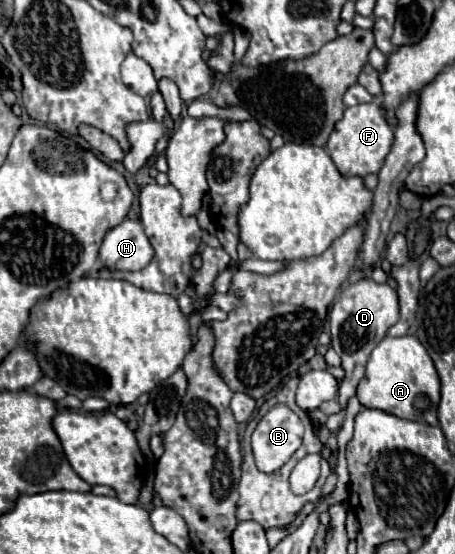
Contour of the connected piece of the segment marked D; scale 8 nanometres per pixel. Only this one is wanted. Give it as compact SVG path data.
M359 279L351 285L347 285L329 315L331 321L331 347L337 351L337 355L341 357L343 369L345 369L345 379L339 385L339 403L341 403L341 413L337 415L329 415L325 427L331 433L337 433L343 425L345 419L345 407L351 395L355 395L355 389L359 385L359 381L365 375L365 365L367 365L367 357L371 355L371 349L387 335L387 329L391 325L395 325L399 321L399 299L397 299L397 291L391 289L387 283L379 285L373 279Z

